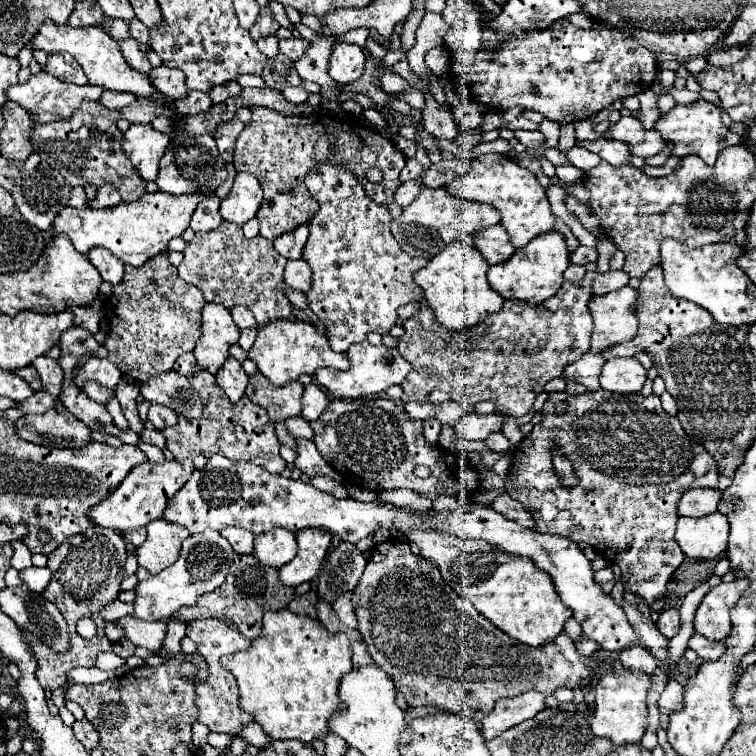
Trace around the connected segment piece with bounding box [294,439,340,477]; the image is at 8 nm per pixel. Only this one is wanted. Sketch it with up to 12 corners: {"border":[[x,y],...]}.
{"border":[[296,439],[296,465],[302,473],[340,477],[322,459],[314,441]]}

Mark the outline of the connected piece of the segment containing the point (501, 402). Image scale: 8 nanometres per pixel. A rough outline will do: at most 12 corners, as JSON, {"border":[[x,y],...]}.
{"border":[[582,287],[504,301],[466,331],[422,305],[396,349],[402,401],[522,417],[590,351]]}

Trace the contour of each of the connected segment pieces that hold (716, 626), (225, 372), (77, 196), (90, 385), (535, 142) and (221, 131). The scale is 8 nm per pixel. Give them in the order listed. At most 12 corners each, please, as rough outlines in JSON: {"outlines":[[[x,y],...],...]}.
{"outlines":[[[746,579],[712,587],[696,611],[696,633],[724,641]],[[232,357],[216,373],[216,383],[236,403],[248,375]],[[72,187],[68,205],[84,207],[84,187]],[[86,381],[82,389],[90,399],[98,403],[114,395],[112,389],[106,389],[94,381]],[[514,131],[514,137],[526,147],[544,145],[540,131]],[[238,119],[220,123],[214,139],[224,161],[232,161],[234,141],[244,129]]]}

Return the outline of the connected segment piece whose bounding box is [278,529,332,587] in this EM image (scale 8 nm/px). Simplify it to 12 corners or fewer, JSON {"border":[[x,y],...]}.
{"border":[[326,529],[296,533],[298,553],[282,565],[280,581],[312,581],[332,535]]}

